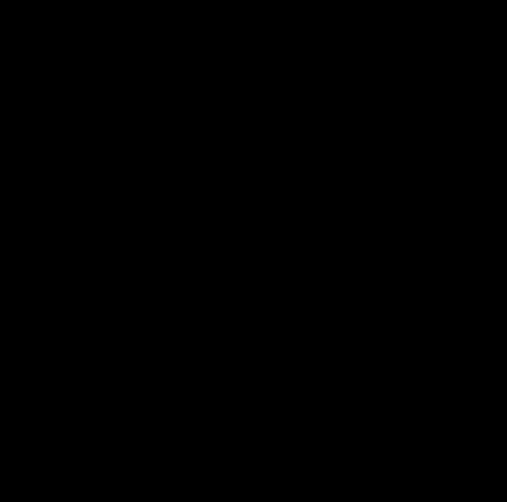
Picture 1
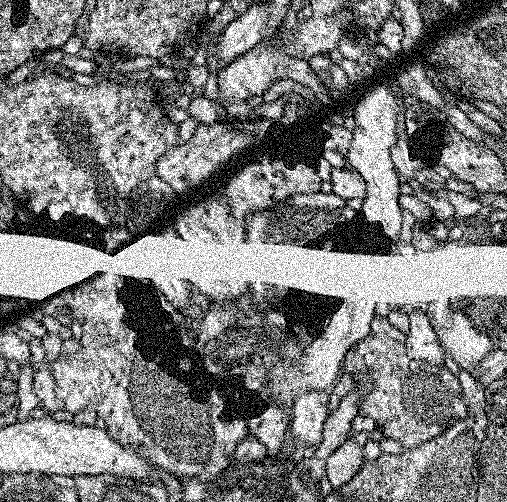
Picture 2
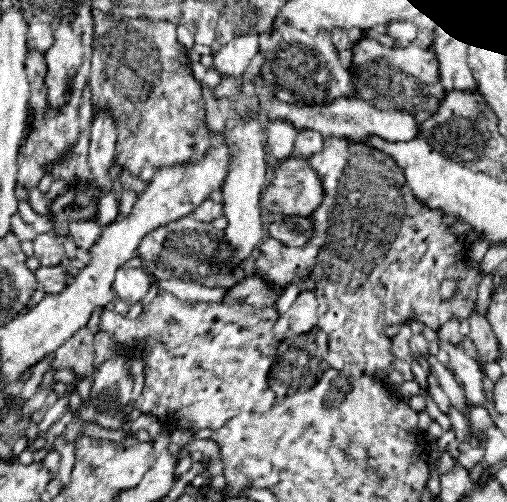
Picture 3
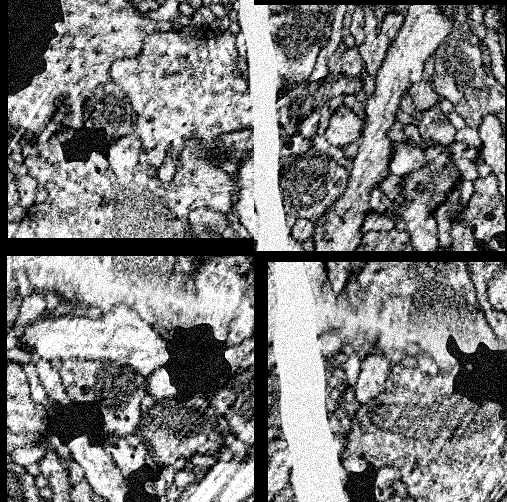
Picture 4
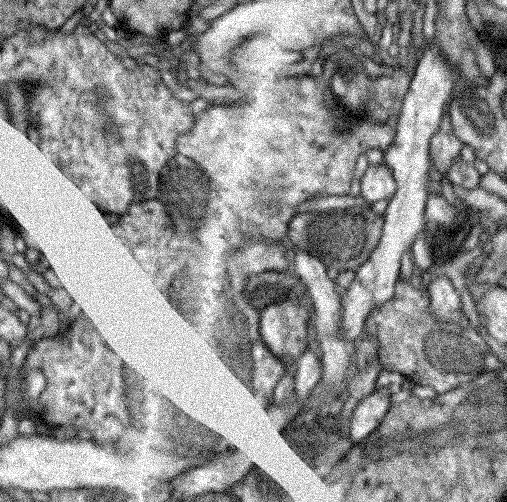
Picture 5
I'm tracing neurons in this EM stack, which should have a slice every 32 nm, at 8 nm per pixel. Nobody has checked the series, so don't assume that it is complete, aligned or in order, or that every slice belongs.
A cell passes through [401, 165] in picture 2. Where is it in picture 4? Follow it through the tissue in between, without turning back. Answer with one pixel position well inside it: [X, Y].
[423, 95]

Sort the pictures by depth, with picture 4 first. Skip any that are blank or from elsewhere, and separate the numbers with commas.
4, 3, 5, 2

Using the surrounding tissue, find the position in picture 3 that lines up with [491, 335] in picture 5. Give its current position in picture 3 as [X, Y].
[82, 55]

